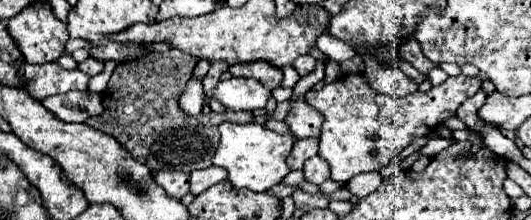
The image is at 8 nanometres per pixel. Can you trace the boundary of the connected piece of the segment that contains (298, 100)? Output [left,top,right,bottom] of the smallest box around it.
[285,63,325,139]

